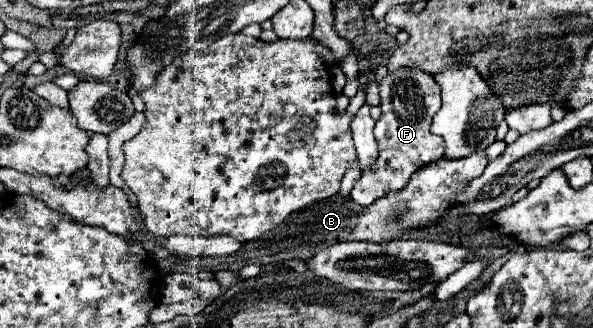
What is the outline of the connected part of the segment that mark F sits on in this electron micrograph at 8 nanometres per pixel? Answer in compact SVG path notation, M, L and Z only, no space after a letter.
M399 68L379 84L383 114L375 124L375 140L379 146L377 164L371 170L363 170L361 178L355 182L349 196L357 204L369 206L373 204L373 200L379 200L389 192L405 188L405 184L409 182L413 172L417 172L417 168L423 168L425 164L443 158L445 142L443 138L431 134L431 120L441 108L439 90L441 88L437 86L431 74L409 68Z

